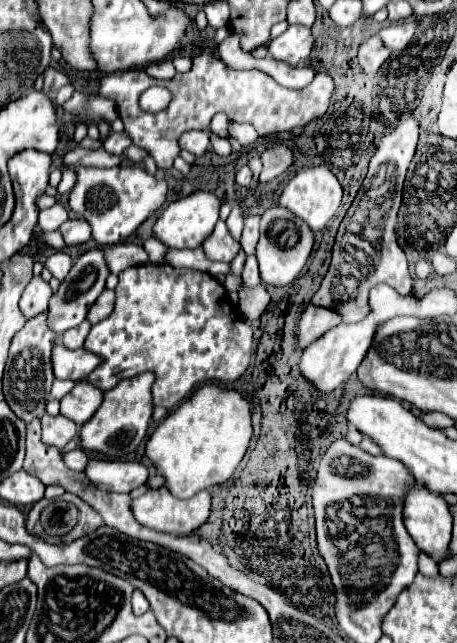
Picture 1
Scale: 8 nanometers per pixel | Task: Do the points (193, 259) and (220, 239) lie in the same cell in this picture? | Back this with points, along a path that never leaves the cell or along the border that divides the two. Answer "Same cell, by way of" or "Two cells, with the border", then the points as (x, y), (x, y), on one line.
Two cells, with the border (202, 247), (209, 260), (219, 261), (230, 265)

